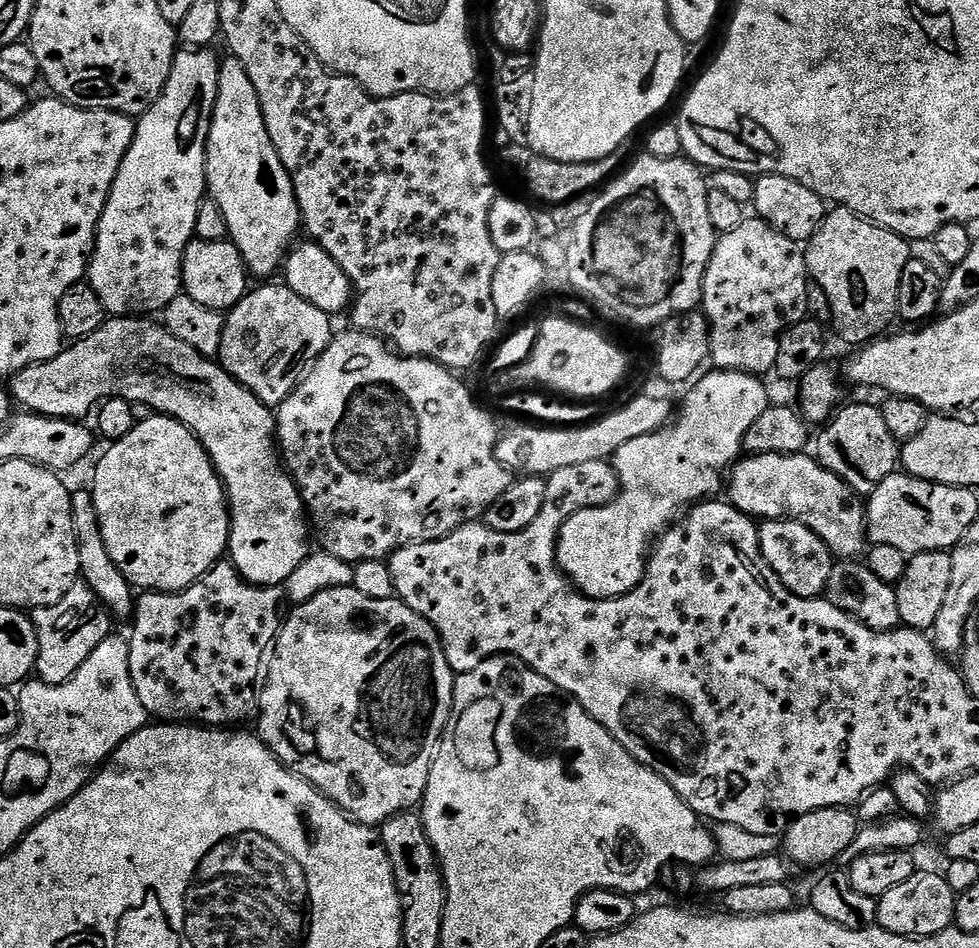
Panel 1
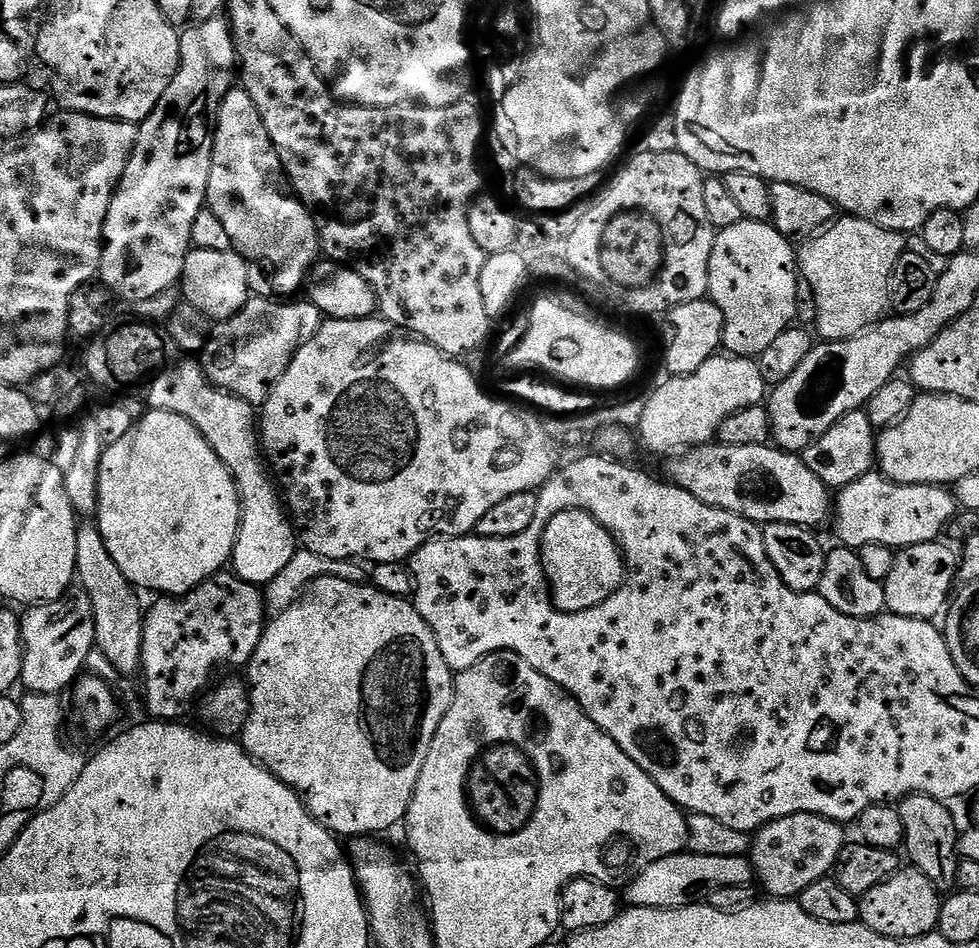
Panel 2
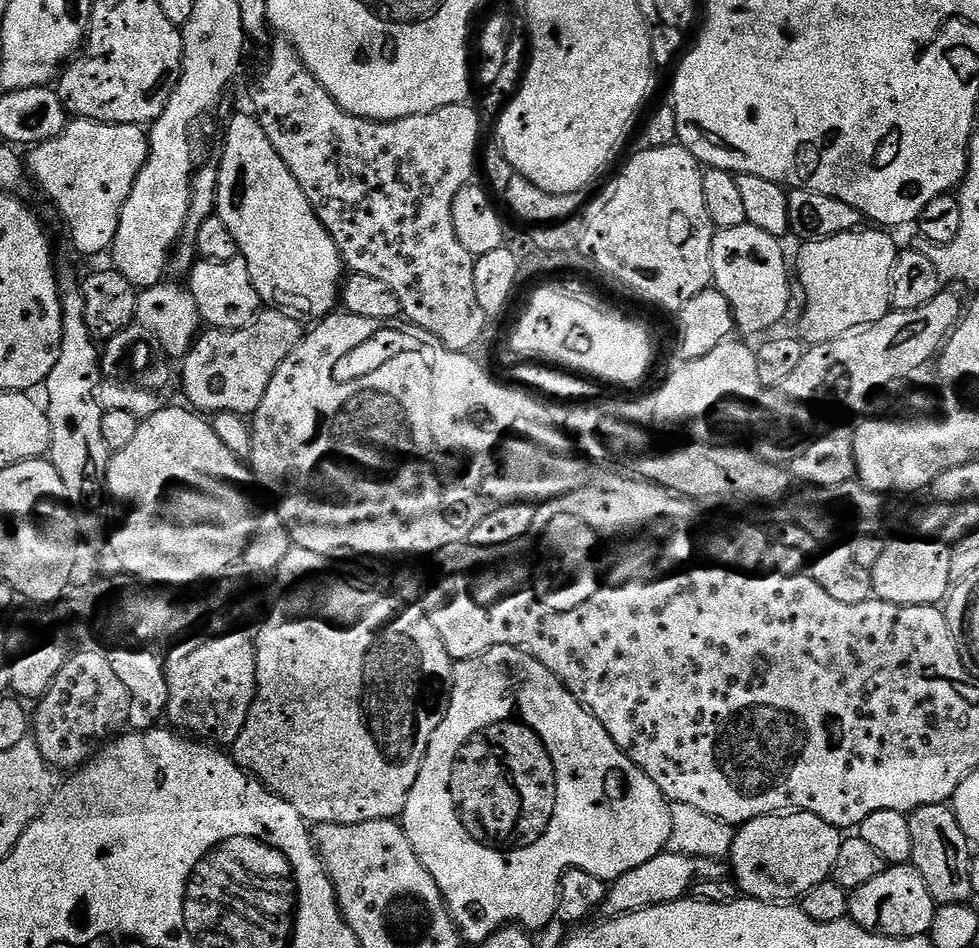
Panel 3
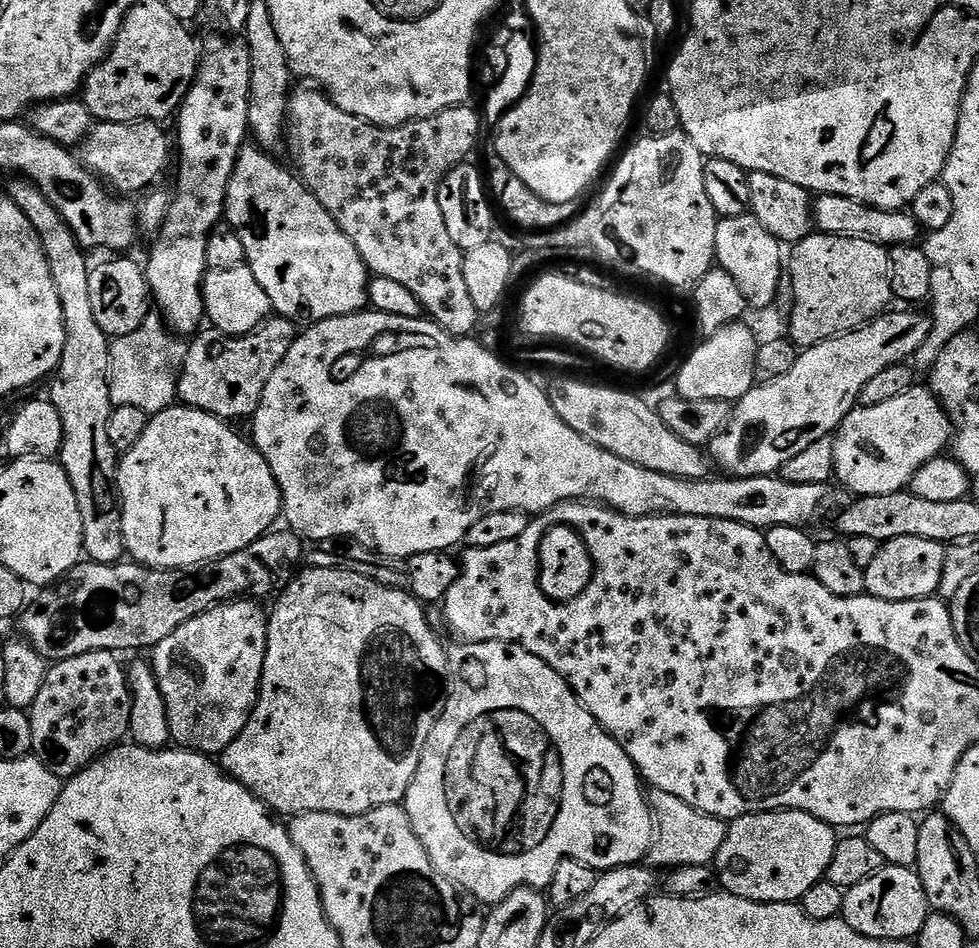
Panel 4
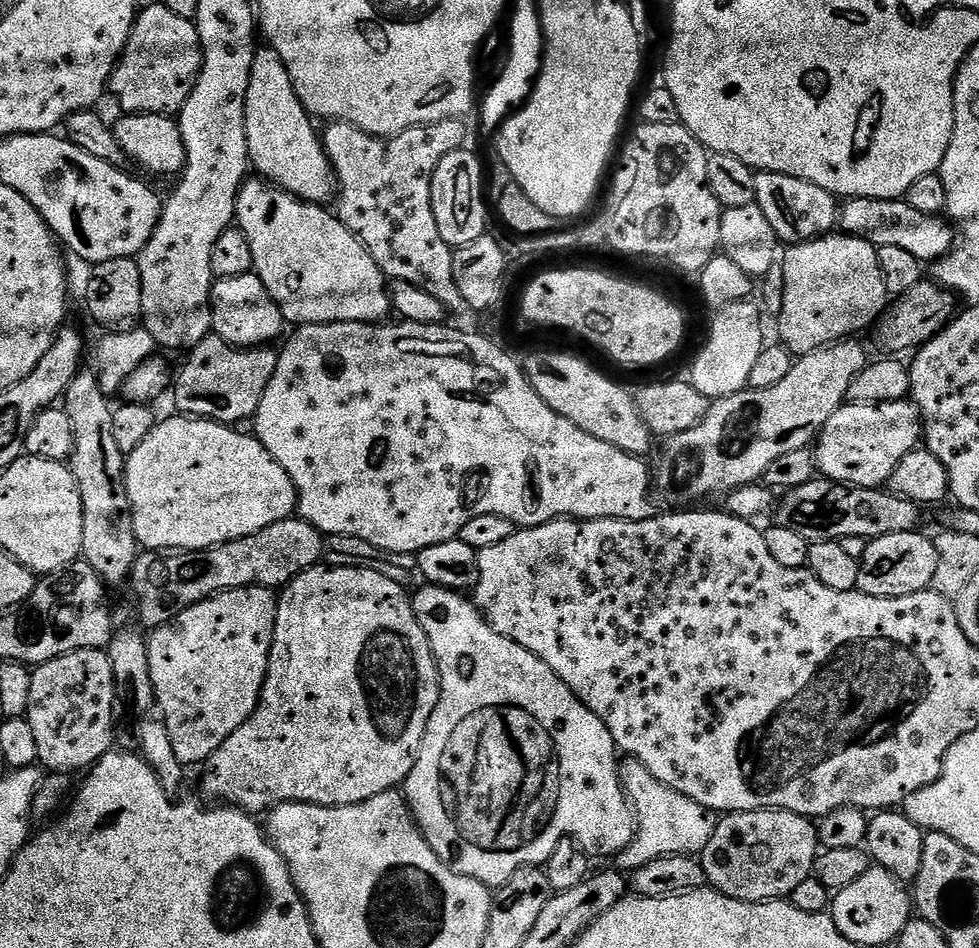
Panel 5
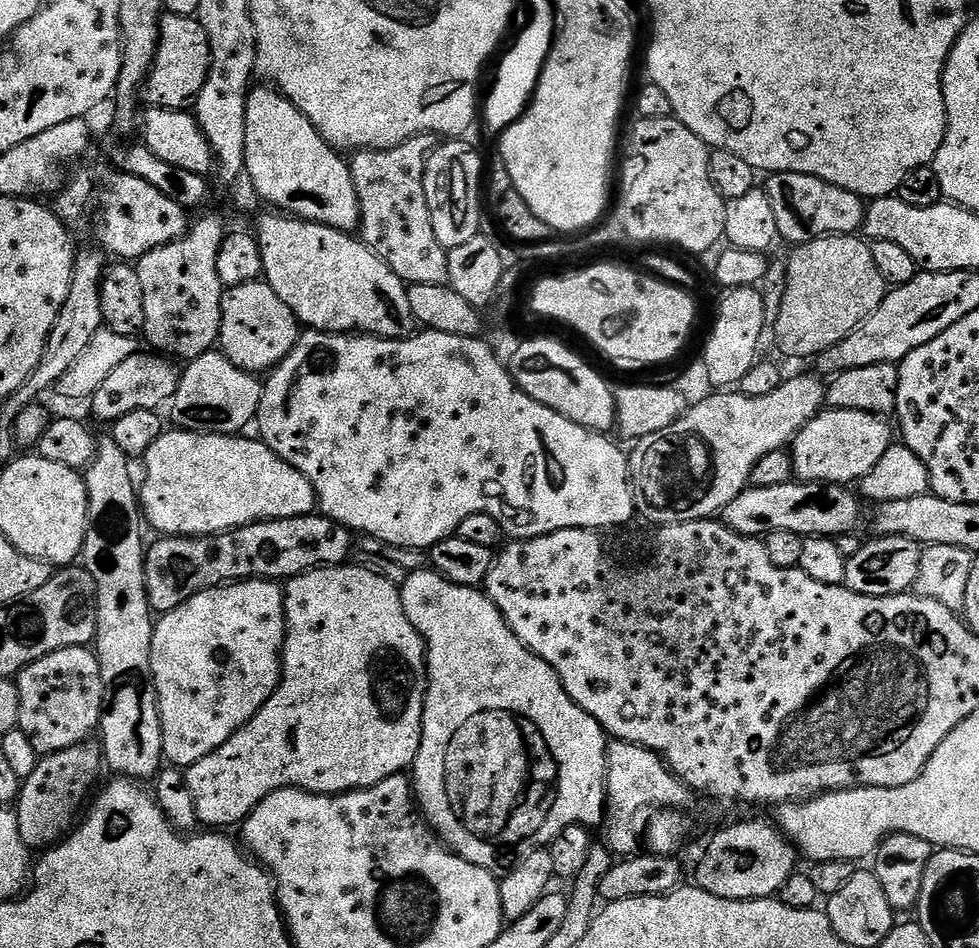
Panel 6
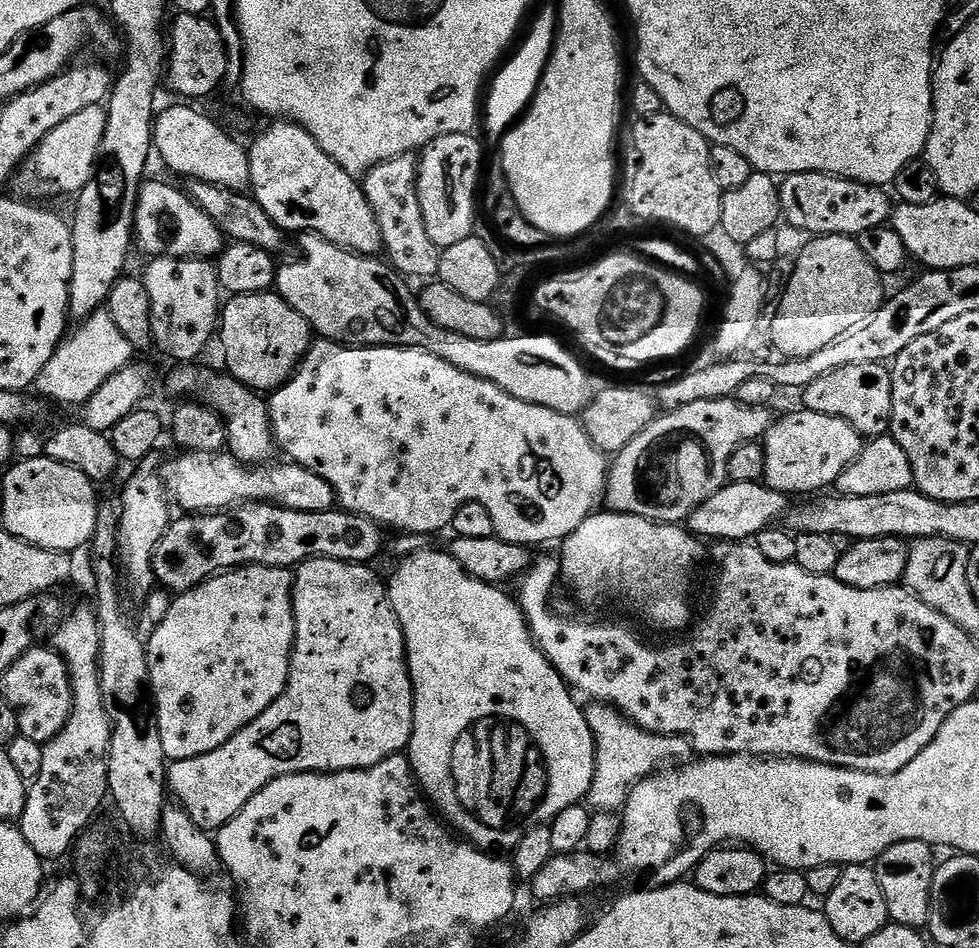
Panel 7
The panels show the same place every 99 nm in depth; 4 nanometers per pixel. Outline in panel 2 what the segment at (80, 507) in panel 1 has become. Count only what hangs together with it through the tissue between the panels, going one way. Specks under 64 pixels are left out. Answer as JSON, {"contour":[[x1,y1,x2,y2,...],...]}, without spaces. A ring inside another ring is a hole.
{"contour":[[84,522,76,529,76,580,90,598,94,614,96,648,104,653,113,669,132,676,141,671,142,638,144,637,145,605,140,605,141,593,130,583,126,574,118,570,118,562,110,558,106,542,95,523]]}

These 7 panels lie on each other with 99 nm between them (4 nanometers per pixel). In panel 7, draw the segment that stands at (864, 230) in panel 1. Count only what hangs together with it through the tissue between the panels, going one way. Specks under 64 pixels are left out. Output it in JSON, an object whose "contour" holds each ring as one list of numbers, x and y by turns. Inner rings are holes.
{"contour":[[818,236,807,242,809,244,801,250,800,256,795,257,796,268,778,301,776,316,770,321,772,344,780,351,781,357,789,360,810,358,810,354,830,346,830,342,842,338,842,334,867,324,886,299,885,281,870,258,862,254,859,239,851,236]]}

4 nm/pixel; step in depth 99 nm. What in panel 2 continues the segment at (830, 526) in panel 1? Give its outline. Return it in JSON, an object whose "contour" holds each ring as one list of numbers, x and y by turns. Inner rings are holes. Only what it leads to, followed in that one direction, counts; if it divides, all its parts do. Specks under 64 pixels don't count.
{"contour":[[719,442,701,444,687,454,673,459,669,464,672,465,669,466,667,475,671,483,694,494,694,498,706,502,706,506,730,510,761,526,797,524,799,528,816,530,819,529,819,524,824,524,827,520,829,523,830,515,834,510,833,493,828,485,822,482,822,478,818,478,818,474,814,474,814,470,806,466,803,455,785,452,784,449,775,447,771,443,758,446,730,446]]}

